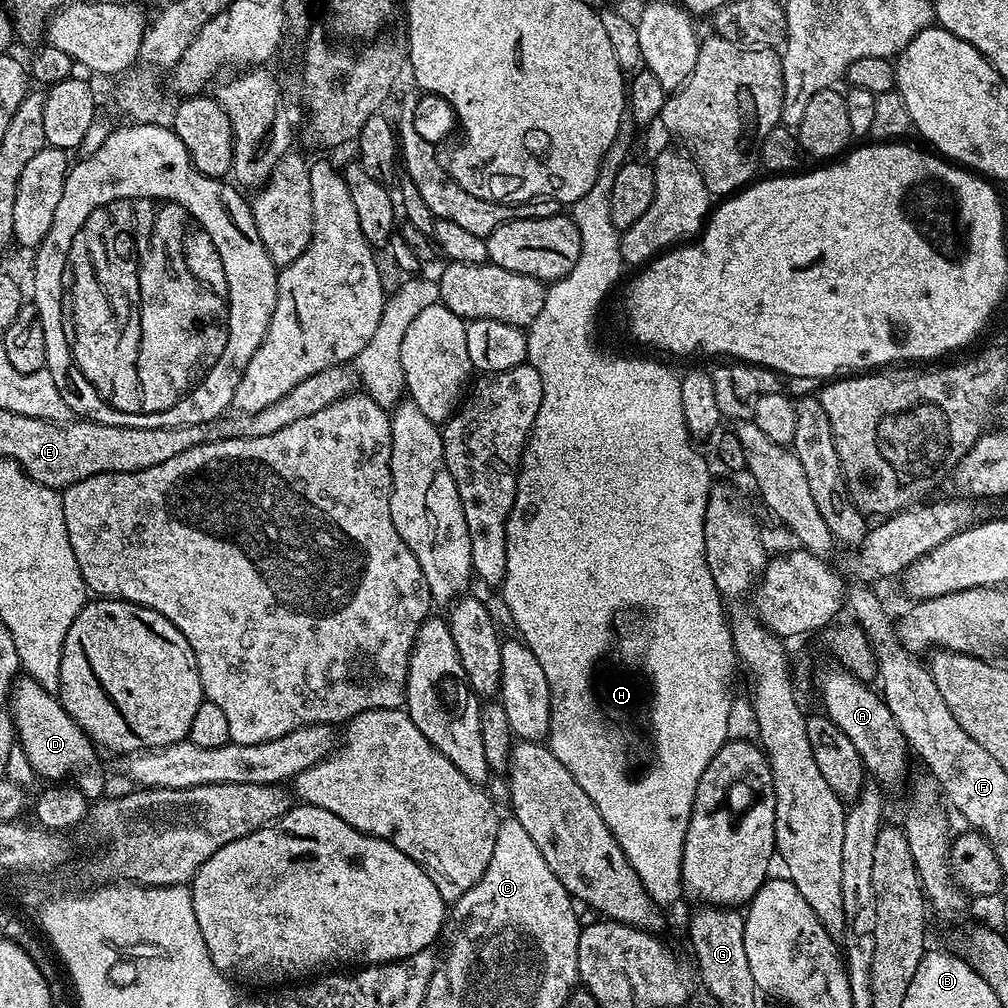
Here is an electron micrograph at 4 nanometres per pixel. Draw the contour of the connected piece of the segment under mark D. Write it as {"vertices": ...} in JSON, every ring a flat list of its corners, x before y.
{"vertices":[[21,675,12,686,10,715,18,733,19,747,24,747,29,766,42,779,48,780,44,782,64,782,72,778,68,776,76,776,74,784,80,793,90,802,99,801,105,795,104,776,100,772,88,772,88,767,96,760,97,749,80,729,78,722,70,718,59,699,28,676,31,675]]}

